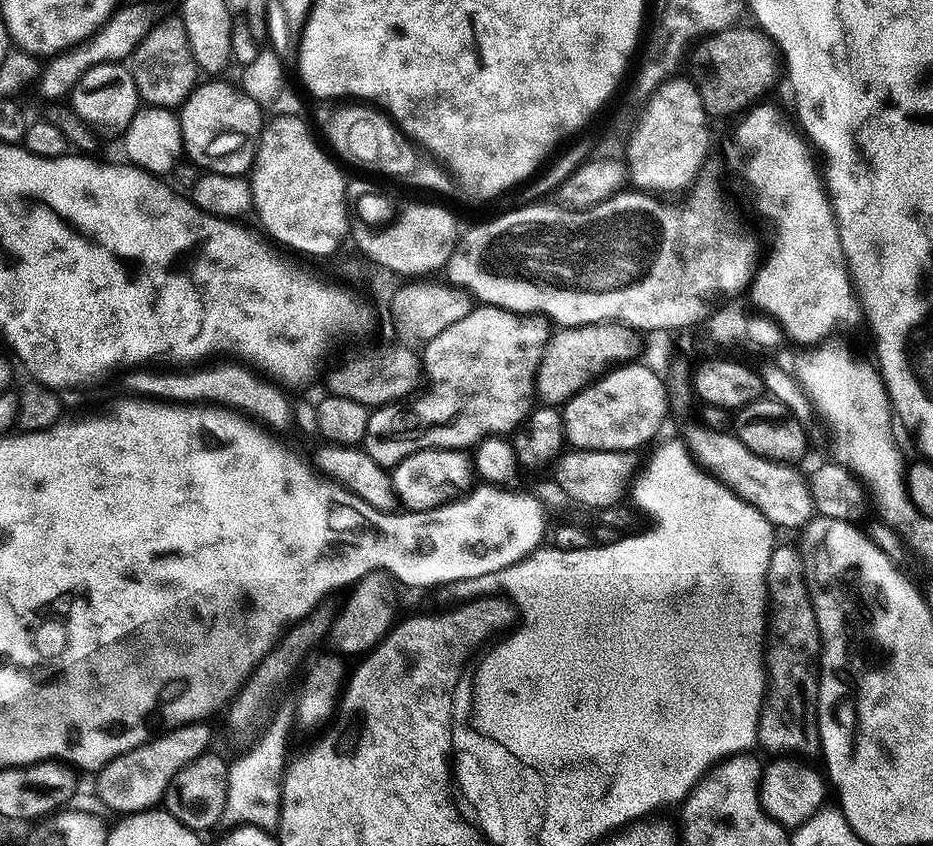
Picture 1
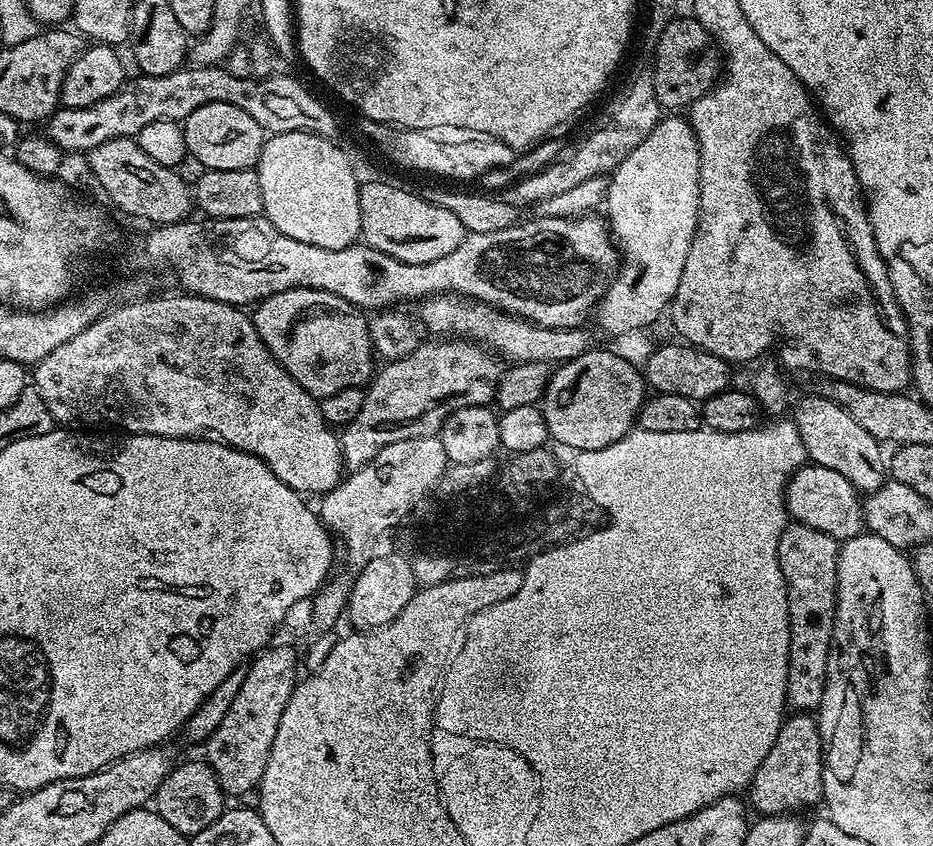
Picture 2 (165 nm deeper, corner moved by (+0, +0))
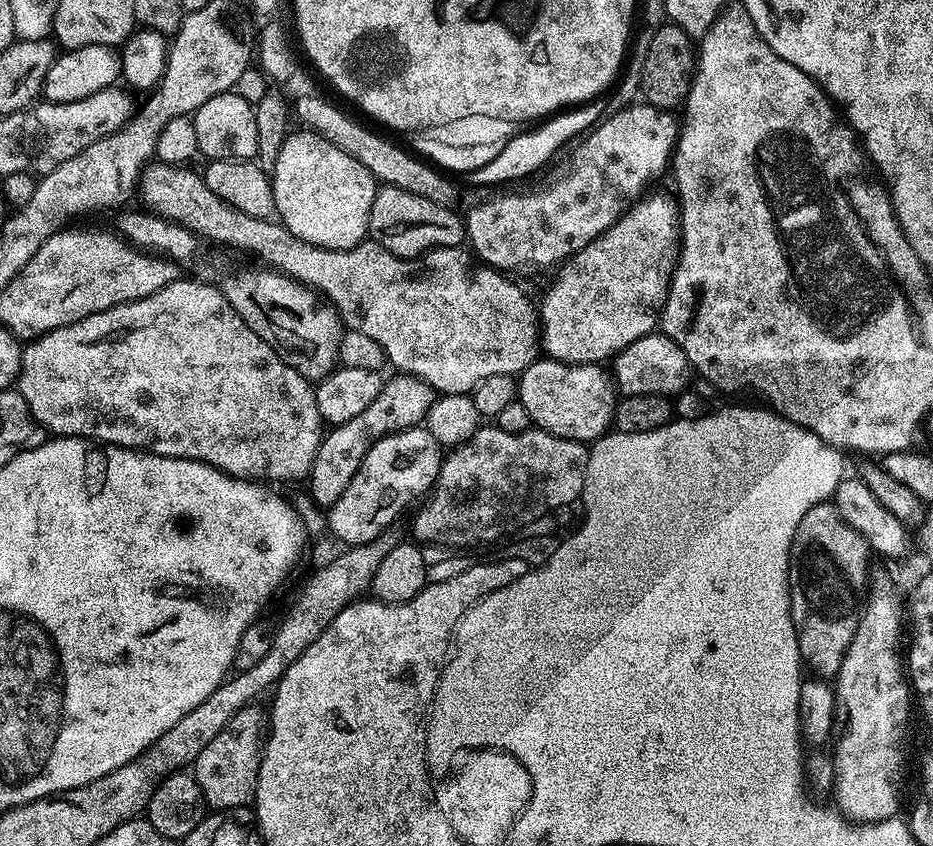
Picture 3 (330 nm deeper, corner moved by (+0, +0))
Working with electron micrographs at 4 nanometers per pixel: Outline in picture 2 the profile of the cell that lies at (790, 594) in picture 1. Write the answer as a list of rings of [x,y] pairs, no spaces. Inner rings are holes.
[[[795,522],[785,523],[782,530],[782,538],[778,538],[778,562],[784,575],[784,581],[788,584],[788,621],[790,622],[790,654],[788,655],[788,681],[786,682],[786,694],[788,695],[787,707],[792,710],[816,710],[819,709],[824,693],[824,683],[828,677],[828,649],[832,646],[832,627],[836,617],[836,554],[838,541],[835,536],[826,534],[817,528],[811,528],[805,524]]]

